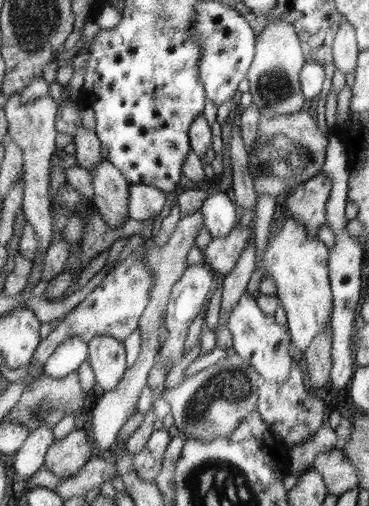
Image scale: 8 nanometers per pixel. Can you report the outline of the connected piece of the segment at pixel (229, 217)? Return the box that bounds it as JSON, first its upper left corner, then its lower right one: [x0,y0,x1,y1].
[199,191,240,239]

